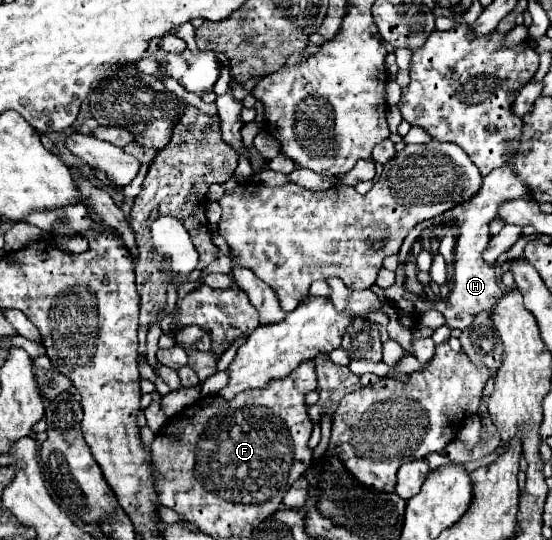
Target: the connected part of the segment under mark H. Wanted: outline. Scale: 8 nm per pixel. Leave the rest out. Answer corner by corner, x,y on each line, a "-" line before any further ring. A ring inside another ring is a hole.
506,163
500,169
494,169
490,175
484,177
482,189
464,205
454,207
448,211
448,223
454,223
458,227
458,237
456,237
456,247
454,247
454,279
452,279
452,289
448,293
448,297
444,301
438,303
424,303
418,301
418,297
414,297
414,293
410,293
404,287
404,267
398,269
396,273
396,281
392,287
386,289
386,299
398,309
398,315
402,317
410,317
414,321
418,321
422,317
422,313
436,309
446,317
446,325
452,329
466,329
474,317
484,311
484,309
492,309
496,299
502,297
502,289
496,283
496,275
494,275
494,265
488,265
482,261
482,251
486,249
488,241
490,241
490,233
488,233
488,223
498,215
498,207
502,201
512,199
512,197
524,197
528,195
528,187
520,181
520,177
514,173
512,163

